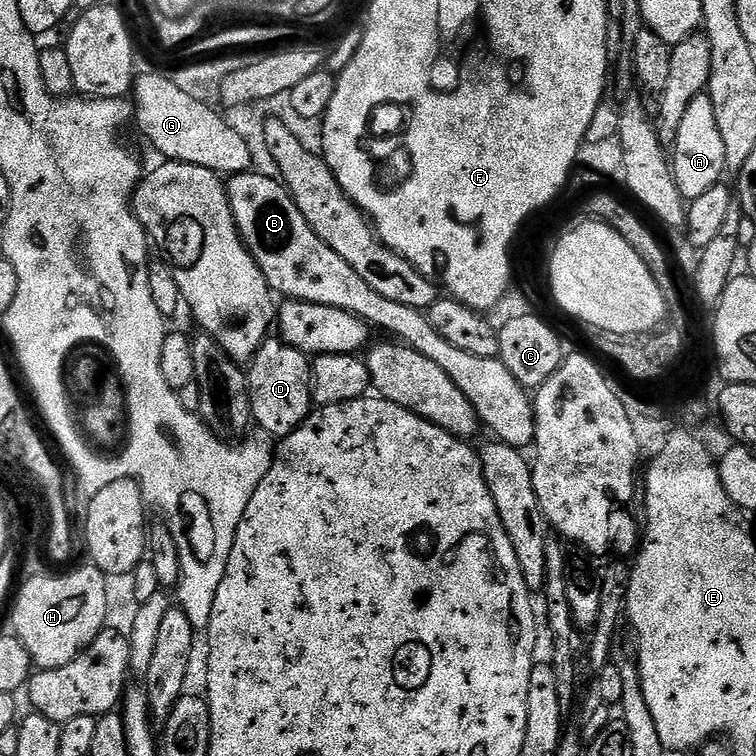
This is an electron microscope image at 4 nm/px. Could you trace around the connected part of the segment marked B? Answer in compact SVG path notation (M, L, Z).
M249 170L233 175L227 181L226 187L236 228L250 250L254 262L258 262L273 293L280 295L281 292L281 297L289 300L305 300L346 310L359 320L366 321L373 329L381 328L382 331L389 332L392 335L389 337L405 344L407 348L418 350L422 358L430 358L430 362L435 362L441 370L446 370L446 378L450 378L450 382L454 382L454 386L458 386L458 390L466 394L481 425L485 429L488 427L492 431L491 435L501 444L509 444L512 448L524 450L527 449L527 444L529 447L533 443L536 435L533 397L529 389L523 388L518 378L514 378L514 374L506 370L499 358L478 358L474 354L466 354L466 350L457 350L455 346L450 346L450 342L446 342L446 338L442 338L442 334L438 334L438 330L434 330L434 326L430 326L427 315L421 309L401 306L399 302L393 302L391 298L385 298L375 290L370 290L370 286L366 286L366 282L362 282L362 278L358 278L358 274L354 274L354 270L350 270L350 266L346 266L346 262L342 262L342 258L338 258L338 254L334 254L334 250L330 250L330 246L326 246L326 242L322 242L322 238L318 238L314 230L310 230L310 222L302 218L302 210L294 206L291 194L279 179L271 180L268 176L259 176L256 170Z

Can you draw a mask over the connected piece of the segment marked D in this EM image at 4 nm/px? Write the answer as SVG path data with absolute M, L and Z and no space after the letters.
M269 338L264 341L264 345L252 355L250 363L246 368L248 378L248 397L250 398L250 410L255 427L263 435L269 438L283 438L290 435L292 431L299 428L300 423L311 416L314 411L314 401L312 399L312 360L304 353L294 350L284 340L279 338Z

